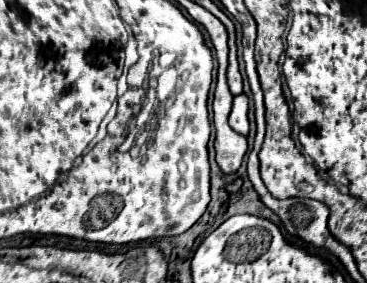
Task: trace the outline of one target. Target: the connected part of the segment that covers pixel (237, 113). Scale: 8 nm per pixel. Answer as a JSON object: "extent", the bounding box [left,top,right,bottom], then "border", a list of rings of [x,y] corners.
{"extent":[230,94,248,136],"border":[[[246,94],[234,96],[234,104],[230,112],[230,126],[242,136],[248,134],[248,98]]]}

